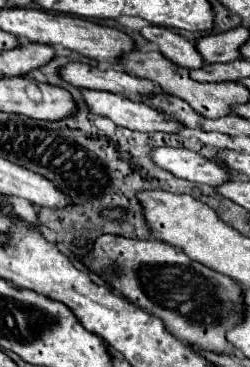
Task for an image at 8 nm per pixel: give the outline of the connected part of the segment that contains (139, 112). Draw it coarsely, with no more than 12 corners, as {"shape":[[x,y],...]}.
{"shape":[[81,88],[91,114],[139,132],[179,132],[143,102]]}

